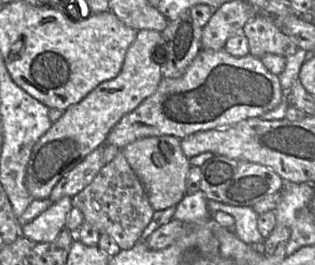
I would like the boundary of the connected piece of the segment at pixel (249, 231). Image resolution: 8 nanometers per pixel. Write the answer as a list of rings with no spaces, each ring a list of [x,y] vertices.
[[[208,200],[208,210],[211,213],[222,211],[235,219],[234,232],[240,240],[249,245],[262,245],[263,238],[258,230],[258,214],[252,207],[238,207],[213,200]]]

